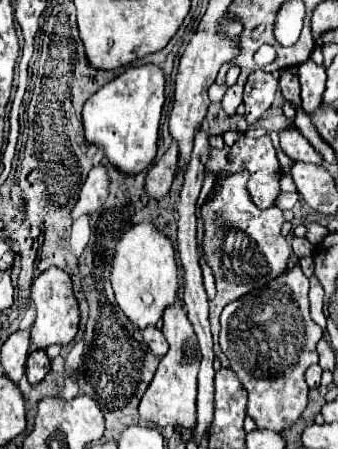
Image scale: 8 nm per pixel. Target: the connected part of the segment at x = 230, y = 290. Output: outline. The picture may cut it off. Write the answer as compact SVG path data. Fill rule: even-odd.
M247 169L225 177L219 183L217 195L209 195L201 205L201 219L203 219L201 249L205 261L213 269L215 287L217 287L215 297L209 299L209 321L215 339L215 355L219 357L223 367L229 367L229 361L217 343L219 315L223 307L229 301L239 299L247 291L253 291L255 287L269 283L271 279L275 279L275 275L281 275L287 269L287 259L291 255L291 247L287 245L285 237L281 237L281 225L285 223L283 211L277 207L269 207L261 211L251 201L251 195L247 191L247 181L249 181Z

